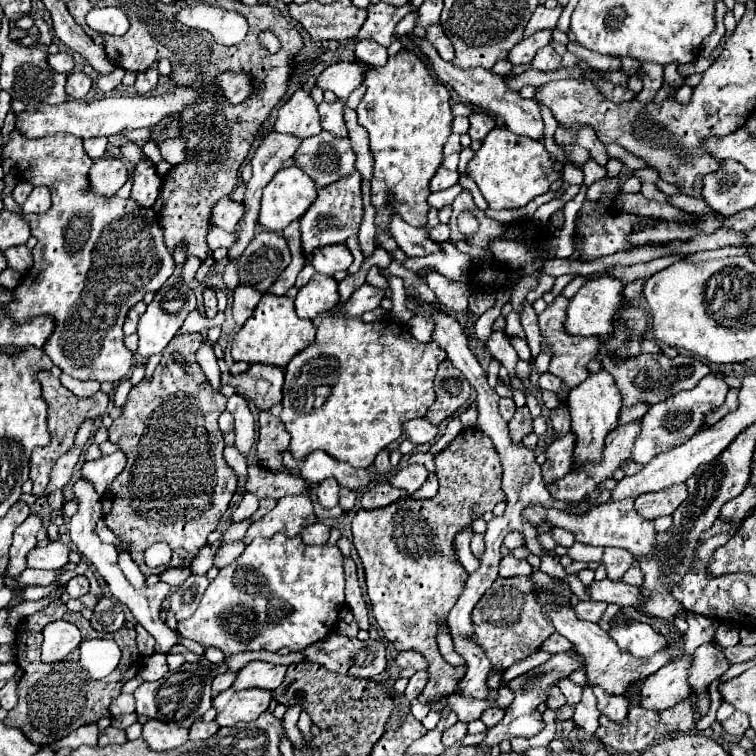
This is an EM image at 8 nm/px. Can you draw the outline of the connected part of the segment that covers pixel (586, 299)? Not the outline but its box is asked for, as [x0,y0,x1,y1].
[565,276,623,336]

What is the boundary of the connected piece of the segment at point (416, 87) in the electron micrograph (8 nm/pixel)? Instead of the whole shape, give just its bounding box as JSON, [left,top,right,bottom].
[357,50,451,232]

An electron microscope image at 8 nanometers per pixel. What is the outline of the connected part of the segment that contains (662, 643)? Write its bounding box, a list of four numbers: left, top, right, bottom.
[609,622,669,658]

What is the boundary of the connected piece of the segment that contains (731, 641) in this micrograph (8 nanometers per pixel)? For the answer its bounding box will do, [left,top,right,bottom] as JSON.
[715,624,739,648]

